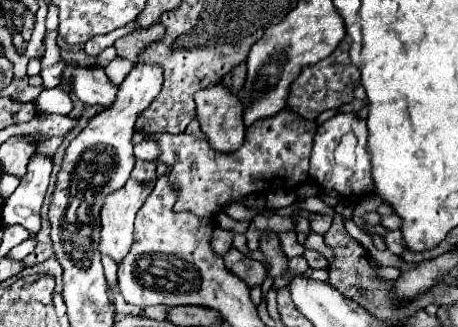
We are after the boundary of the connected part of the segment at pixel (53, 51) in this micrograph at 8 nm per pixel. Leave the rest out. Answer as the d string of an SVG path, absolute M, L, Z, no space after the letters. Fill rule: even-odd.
M53 31L53 33L49 33L49 35L45 35L45 45L47 45L47 51L45 51L45 55L43 55L43 59L41 59L41 67L45 69L45 67L51 67L51 65L55 65L55 63L59 63L61 61L61 57L59 57L59 47L57 47L57 31Z

